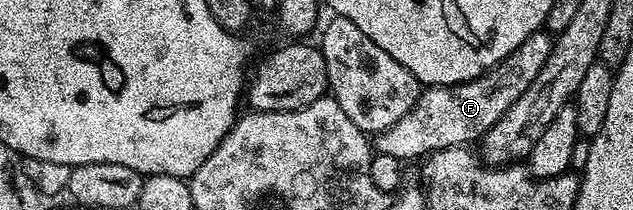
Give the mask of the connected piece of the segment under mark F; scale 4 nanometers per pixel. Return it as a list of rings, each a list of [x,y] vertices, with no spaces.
[[[547,30],[533,31],[530,37],[512,55],[508,55],[497,67],[453,87],[428,87],[421,90],[418,101],[390,129],[379,132],[374,139],[377,152],[386,157],[398,157],[402,161],[419,160],[433,151],[447,147],[462,147],[483,140],[495,123],[530,89],[530,81],[538,77],[546,57],[552,52],[553,36]]]

